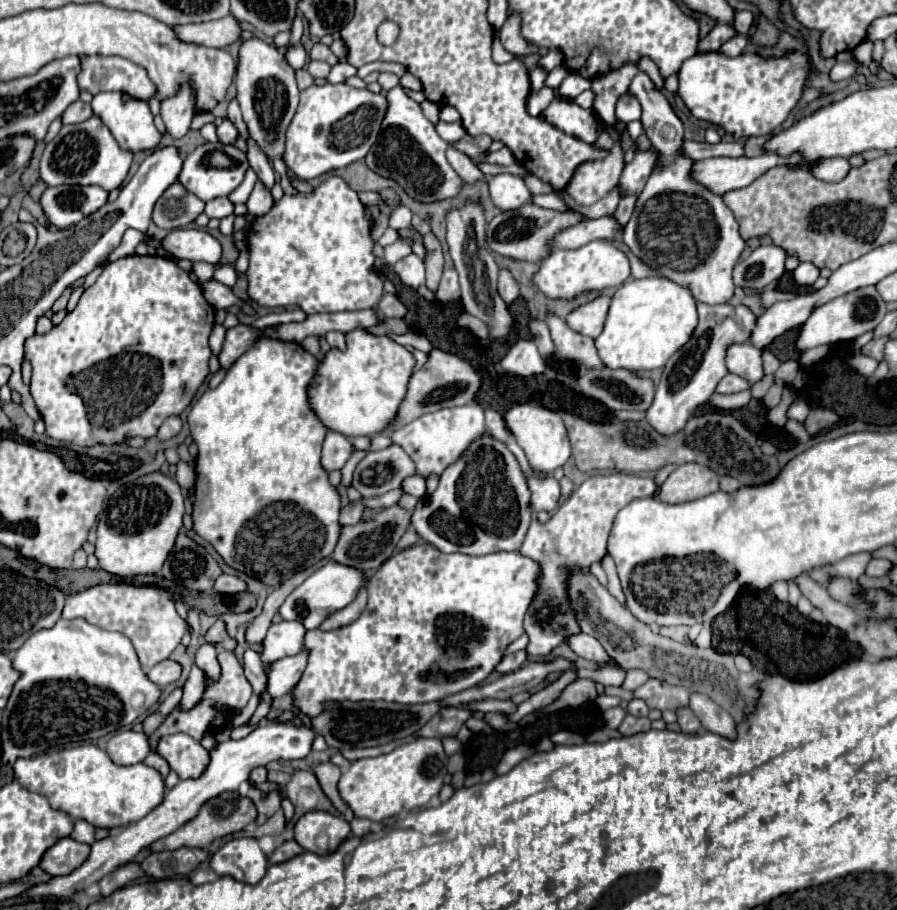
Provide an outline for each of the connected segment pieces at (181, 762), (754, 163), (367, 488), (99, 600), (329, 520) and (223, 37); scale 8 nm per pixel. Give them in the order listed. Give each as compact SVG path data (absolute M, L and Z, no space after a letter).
M173 734L161 738L157 752L169 762L171 770L177 772L181 780L197 778L209 764L209 752L201 746L199 740L187 734Z
M761 154L755 158L707 158L693 162L693 180L705 186L717 196L723 196L729 190L745 188L763 172L781 166L781 164L797 164L799 154L791 158L781 158L777 154Z
M391 444L385 450L365 454L355 468L353 488L363 498L371 498L399 488L411 474L415 474L413 460L397 444Z
M125 582L101 584L67 596L61 616L67 620L79 616L105 630L117 630L125 634L131 640L143 670L153 668L161 660L167 660L169 654L179 646L183 634L191 630L189 624L177 614L175 604L165 590L157 586L135 586Z
M259 336L255 344L251 344L251 348L237 358L237 362L227 370L223 382L213 388L207 390L191 408L189 416L187 416L187 424L189 424L189 432L193 436L193 442L197 444L197 462L195 462L195 500L193 500L193 530L205 538L215 550L217 554L235 570L245 572L249 576L259 578L265 584L271 586L279 586L283 580L287 580L289 576L293 576L299 570L305 570L313 564L317 564L323 558L329 558L333 554L333 548L339 540L339 510L341 510L341 500L337 490L329 484L327 480L327 472L323 470L319 458L321 458L321 446L317 444L317 440L325 440L327 434L327 426L321 424L321 420L317 418L317 414L311 410L309 406L309 384L319 368L319 360L315 356L311 356L307 350L303 350L301 344L297 342L281 342L281 340L273 340L267 336Z
M225 16L209 24L183 24L173 30L179 40L185 40L187 44L201 44L207 48L225 48L241 38L241 28L233 16Z

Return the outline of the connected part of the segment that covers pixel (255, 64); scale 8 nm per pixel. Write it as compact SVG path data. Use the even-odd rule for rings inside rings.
M259 36L243 40L239 44L239 64L237 64L237 102L243 112L243 120L249 126L251 138L261 146L261 150L275 158L285 152L285 130L291 124L297 104L299 88L295 82L295 70L287 64L285 56L277 52L275 46L267 44Z

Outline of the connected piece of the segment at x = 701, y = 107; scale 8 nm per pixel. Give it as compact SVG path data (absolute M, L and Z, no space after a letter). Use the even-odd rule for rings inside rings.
M699 52L681 66L677 94L695 118L721 126L733 138L767 136L781 126L795 108L807 74L807 58L801 52L767 62L745 62L745 54L725 58L721 52Z

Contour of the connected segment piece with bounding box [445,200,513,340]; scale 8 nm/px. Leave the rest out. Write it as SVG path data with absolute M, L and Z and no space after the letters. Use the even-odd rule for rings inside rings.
M469 200L461 208L449 210L445 220L447 220L447 242L449 242L451 258L455 262L455 270L459 272L459 282L461 282L461 304L465 312L485 320L485 324L491 330L491 338L505 340L513 328L513 318L505 302L497 294L499 266L485 244L487 220L483 212L483 204L479 200Z

